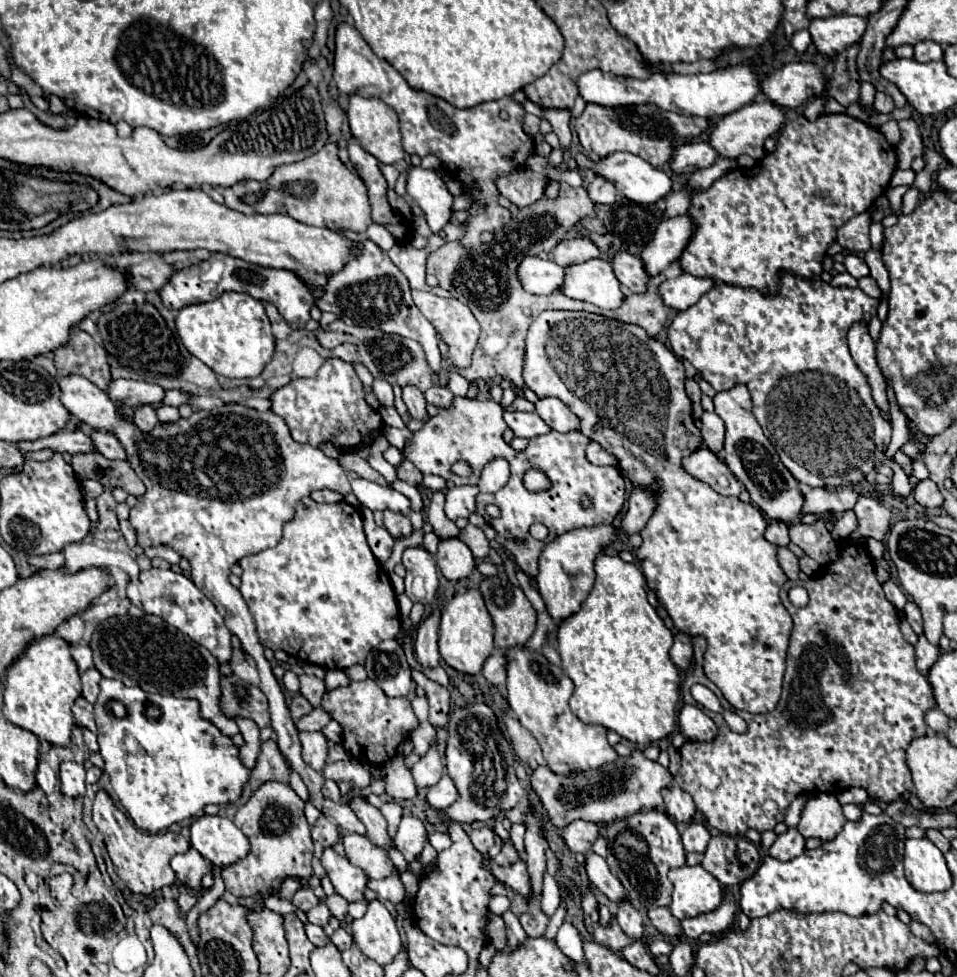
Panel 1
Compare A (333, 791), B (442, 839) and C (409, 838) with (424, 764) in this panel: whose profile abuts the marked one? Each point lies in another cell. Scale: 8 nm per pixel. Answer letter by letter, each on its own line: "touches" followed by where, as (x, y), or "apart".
A: apart
B: apart
C: apart

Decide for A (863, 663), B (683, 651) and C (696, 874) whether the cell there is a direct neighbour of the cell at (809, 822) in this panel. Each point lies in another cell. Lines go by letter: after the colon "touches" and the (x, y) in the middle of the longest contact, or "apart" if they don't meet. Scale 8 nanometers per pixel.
A: touches (825, 793)
B: apart
C: apart

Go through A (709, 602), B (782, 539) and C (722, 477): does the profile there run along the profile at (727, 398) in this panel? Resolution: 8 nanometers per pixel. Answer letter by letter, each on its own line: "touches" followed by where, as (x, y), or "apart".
A: touches (760, 510)
B: touches (780, 520)
C: touches (734, 476)

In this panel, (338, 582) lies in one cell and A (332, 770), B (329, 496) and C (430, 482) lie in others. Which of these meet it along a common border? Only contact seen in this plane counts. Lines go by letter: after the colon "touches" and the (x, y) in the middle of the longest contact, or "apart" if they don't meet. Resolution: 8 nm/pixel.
A: apart
B: touches (324, 502)
C: apart

